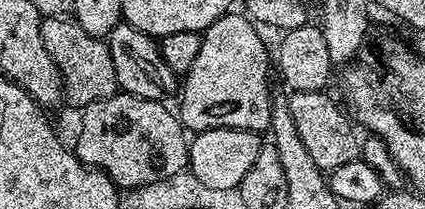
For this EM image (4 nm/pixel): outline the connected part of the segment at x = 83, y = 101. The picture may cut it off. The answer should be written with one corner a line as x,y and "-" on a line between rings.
60,16
41,19
42,40
46,42
46,50
50,58
58,66
64,79
64,94
67,103
87,106
102,98
116,95
118,85
114,74
114,62
110,58
107,43
99,36
86,34
82,26
74,18
63,20

